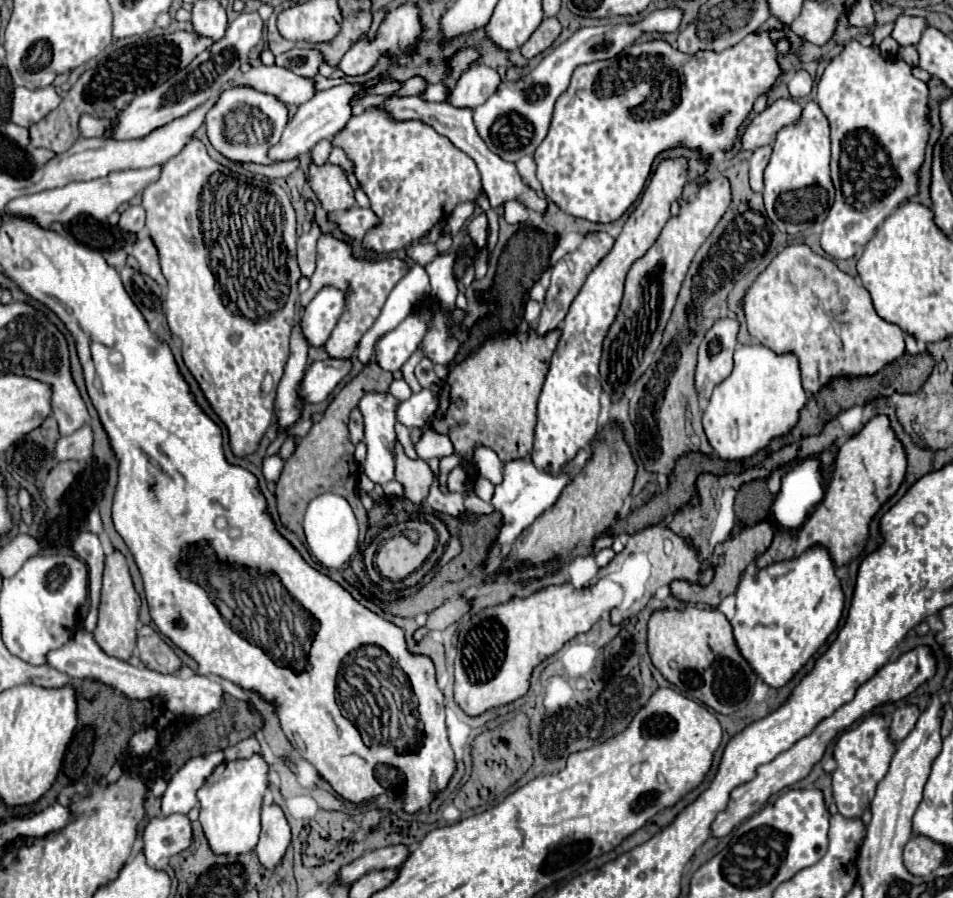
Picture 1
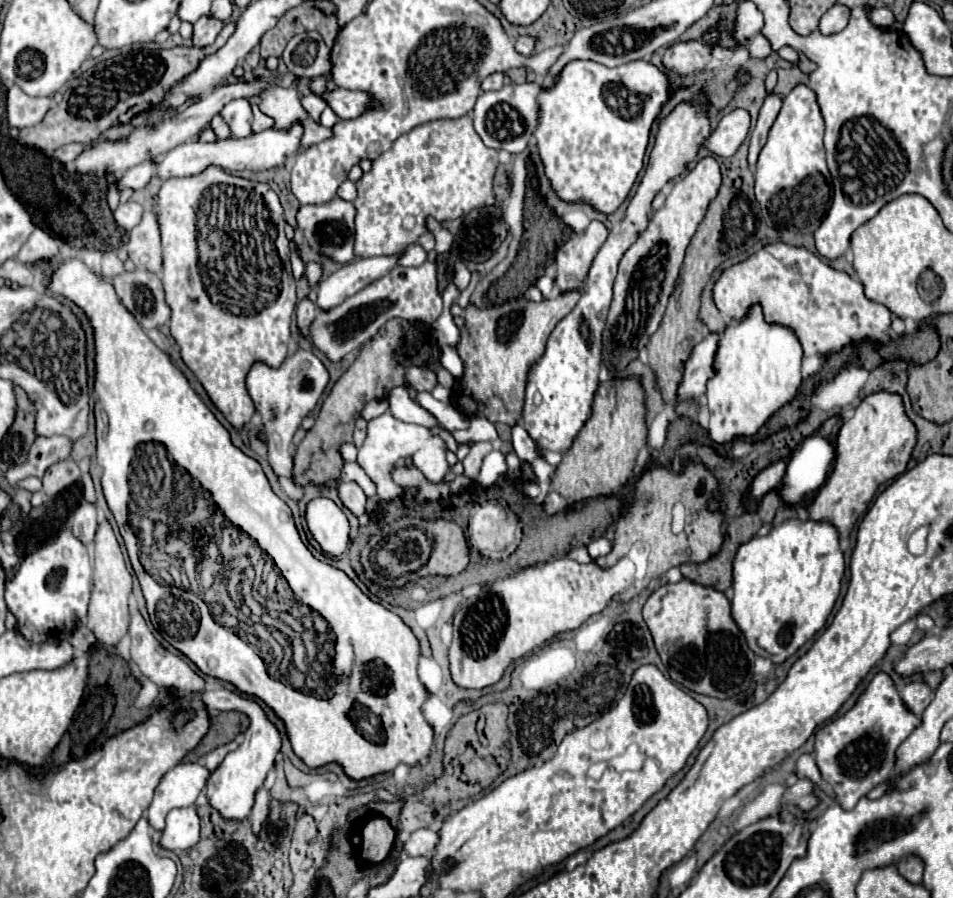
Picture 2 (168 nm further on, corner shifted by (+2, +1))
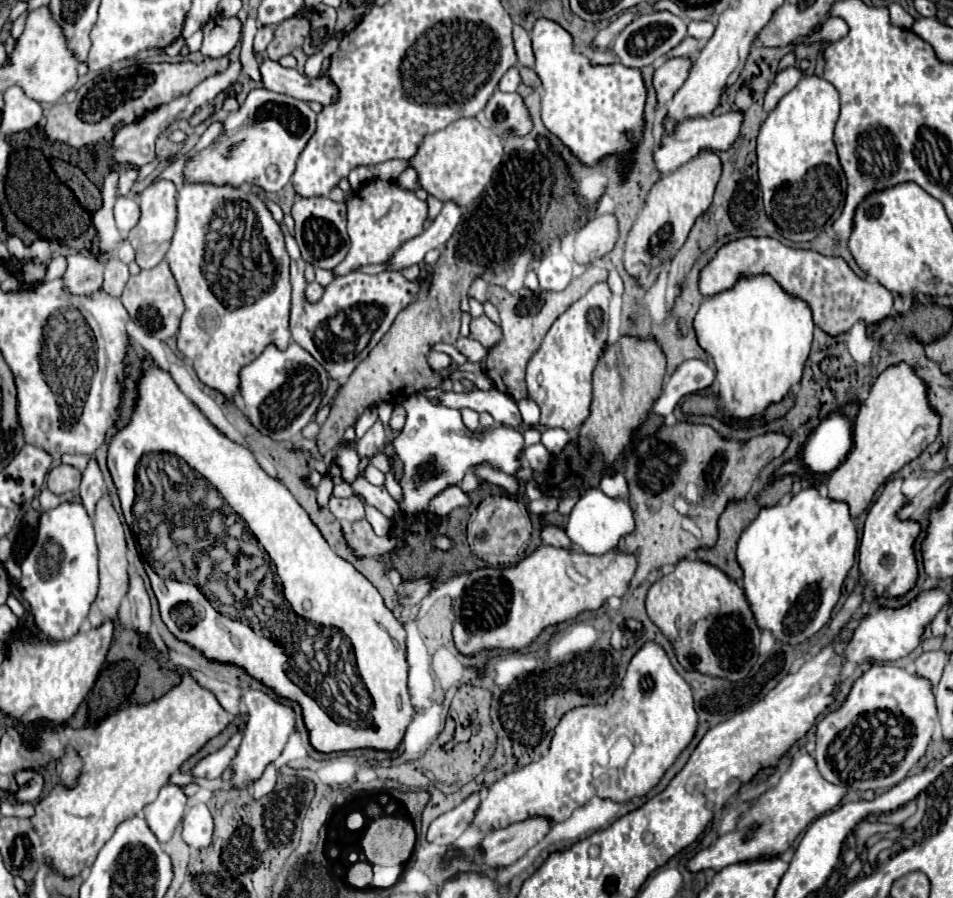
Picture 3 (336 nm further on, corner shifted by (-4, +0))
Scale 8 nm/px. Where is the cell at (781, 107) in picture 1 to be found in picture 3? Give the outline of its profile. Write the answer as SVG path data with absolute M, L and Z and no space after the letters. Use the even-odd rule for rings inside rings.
M732 110L722 116L700 116L700 118L692 118L692 120L682 120L676 126L676 132L668 130L668 134L664 134L660 140L662 146L654 150L654 160L656 160L658 170L660 172L678 170L680 166L684 166L684 162L688 162L696 154L700 154L700 150L714 150L714 152L730 150L732 142L736 142L736 138L740 136L742 122L744 122L744 114L740 110Z

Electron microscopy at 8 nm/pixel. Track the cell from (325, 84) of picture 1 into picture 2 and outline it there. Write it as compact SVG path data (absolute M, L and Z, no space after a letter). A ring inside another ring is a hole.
M252 109L253 110L253 123L252 130L254 130L254 134L262 133L262 131L266 131L266 129L272 129L274 127L274 120L267 115L264 115L260 109Z

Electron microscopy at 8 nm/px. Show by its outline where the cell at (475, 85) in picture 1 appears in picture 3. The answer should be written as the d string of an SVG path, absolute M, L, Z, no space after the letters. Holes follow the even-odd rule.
M510 68L510 70L504 74L504 78L500 80L498 90L502 90L502 92L516 92L518 84L520 84L520 74L518 74L518 68Z

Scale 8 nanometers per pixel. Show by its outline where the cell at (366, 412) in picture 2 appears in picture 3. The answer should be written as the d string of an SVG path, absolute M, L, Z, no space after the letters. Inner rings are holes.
M368 408L368 410L360 416L360 420L356 422L356 426L354 426L354 430L356 430L356 440L360 440L360 436L362 436L376 420L378 420L376 410L374 410L374 408Z

